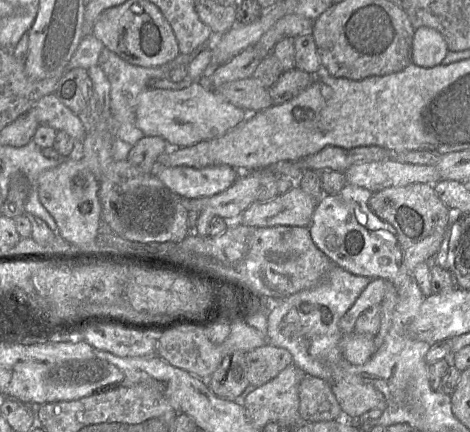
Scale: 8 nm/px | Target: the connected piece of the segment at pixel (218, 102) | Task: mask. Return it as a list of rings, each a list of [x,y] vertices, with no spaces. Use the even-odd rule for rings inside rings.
[[[198,82],[182,90],[146,88],[137,98],[136,126],[144,136],[161,137],[171,147],[188,147],[224,135],[249,113]]]

